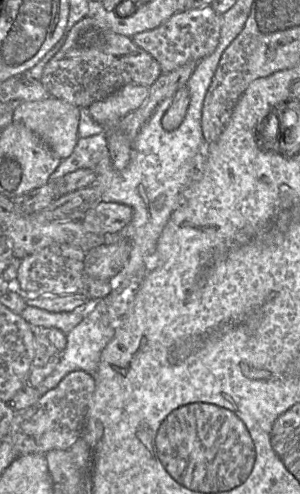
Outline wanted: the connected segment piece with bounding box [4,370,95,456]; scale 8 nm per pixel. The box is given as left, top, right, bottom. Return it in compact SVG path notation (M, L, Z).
M83 370L68 373L56 387L43 394L32 406L15 411L4 439L14 447L17 456L59 449L68 450L82 437L88 410L95 390L93 376Z

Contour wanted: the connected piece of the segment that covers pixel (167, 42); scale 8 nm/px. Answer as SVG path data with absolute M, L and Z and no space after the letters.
M206 6L178 12L160 26L137 33L131 38L138 47L148 52L159 63L162 73L169 73L189 61L200 61L212 54L219 42L221 25L222 15L217 14L211 6Z

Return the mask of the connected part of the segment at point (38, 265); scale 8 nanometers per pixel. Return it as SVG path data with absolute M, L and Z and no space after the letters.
M49 247L21 259L16 280L25 300L38 298L40 295L59 296L76 293L83 294L90 300L99 300L108 296L112 291L109 280L95 279L85 273L84 261L57 255Z

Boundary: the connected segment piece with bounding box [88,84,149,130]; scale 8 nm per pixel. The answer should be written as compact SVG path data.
M127 84L88 107L92 119L105 130L117 125L128 113L138 109L149 94L149 87Z

